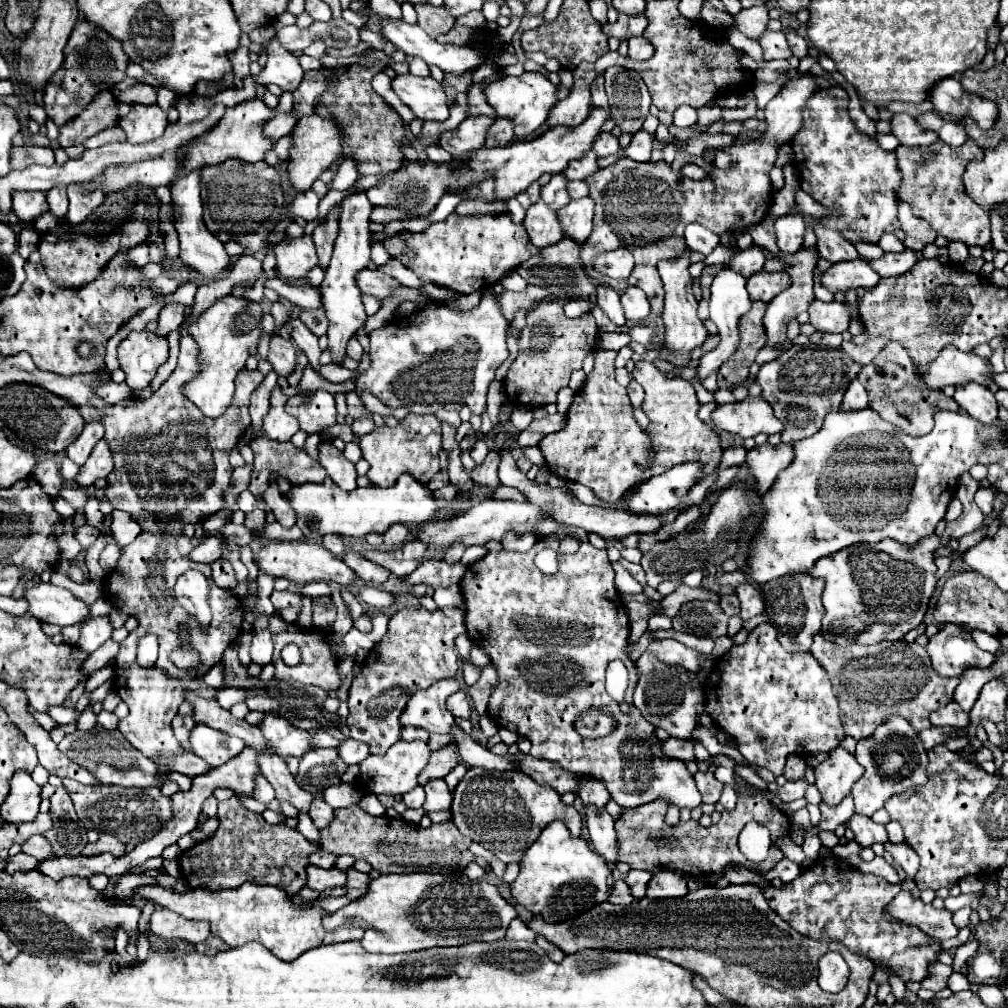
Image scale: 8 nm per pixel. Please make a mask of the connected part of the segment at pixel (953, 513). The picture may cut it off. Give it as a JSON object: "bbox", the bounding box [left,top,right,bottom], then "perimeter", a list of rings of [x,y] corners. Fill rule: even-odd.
{"bbox":[945,497,963,521],"perimeter":[[[956,497],[952,498],[952,501],[948,504],[948,509],[945,515],[945,520],[955,521],[962,514],[963,505]]]}

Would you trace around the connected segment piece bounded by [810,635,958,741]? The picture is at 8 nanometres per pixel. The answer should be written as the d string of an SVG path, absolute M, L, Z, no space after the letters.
M816 635L810 651L830 677L842 711L844 733L856 741L870 737L878 725L888 721L890 715L904 717L916 731L932 727L930 713L948 705L958 685L958 677L946 679L936 675L926 649L918 643L884 641L878 647L852 643L850 647L840 649L836 643L824 641L822 635Z

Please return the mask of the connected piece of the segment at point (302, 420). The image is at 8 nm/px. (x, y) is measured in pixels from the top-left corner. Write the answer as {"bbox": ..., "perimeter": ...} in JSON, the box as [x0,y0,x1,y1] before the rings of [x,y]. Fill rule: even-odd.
{"bbox":[286,391,336,435],"perimeter":[[[326,391],[312,393],[312,401],[308,401],[308,405],[300,405],[300,397],[294,395],[286,403],[286,411],[298,419],[300,429],[306,435],[320,435],[326,427],[336,423],[336,403]]]}

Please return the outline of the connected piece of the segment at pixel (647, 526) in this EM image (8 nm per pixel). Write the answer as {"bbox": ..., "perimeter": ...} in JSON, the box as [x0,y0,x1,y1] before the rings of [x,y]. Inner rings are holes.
{"bbox":[494,433,662,539],"perimeter":[[[498,433],[494,437],[496,445],[500,447],[500,483],[502,485],[508,485],[508,487],[514,487],[518,491],[522,491],[526,495],[526,499],[532,503],[532,505],[538,505],[538,507],[552,507],[548,509],[548,513],[552,515],[552,519],[556,523],[564,523],[564,525],[576,525],[576,527],[582,527],[586,529],[588,533],[594,531],[598,535],[602,535],[604,539],[612,539],[612,537],[624,537],[624,535],[630,535],[630,533],[652,533],[656,531],[662,523],[656,515],[632,515],[628,511],[622,511],[622,509],[614,509],[614,507],[590,507],[590,505],[584,505],[580,503],[572,491],[564,491],[564,489],[552,489],[548,483],[536,483],[536,481],[530,481],[518,467],[516,467],[516,461],[512,457],[512,453],[508,449],[504,449],[506,445],[506,435],[504,433]]]}

